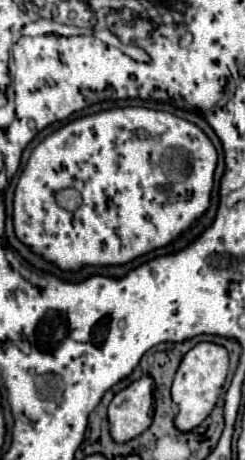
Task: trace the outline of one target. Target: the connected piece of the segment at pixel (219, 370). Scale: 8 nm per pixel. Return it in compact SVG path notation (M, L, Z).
M199 342L183 356L179 370L175 374L175 380L173 380L173 388L171 388L173 402L179 406L179 414L175 418L175 426L179 430L191 432L195 426L199 426L209 416L209 412L213 410L217 402L219 390L225 384L227 368L229 368L227 350L213 342Z

